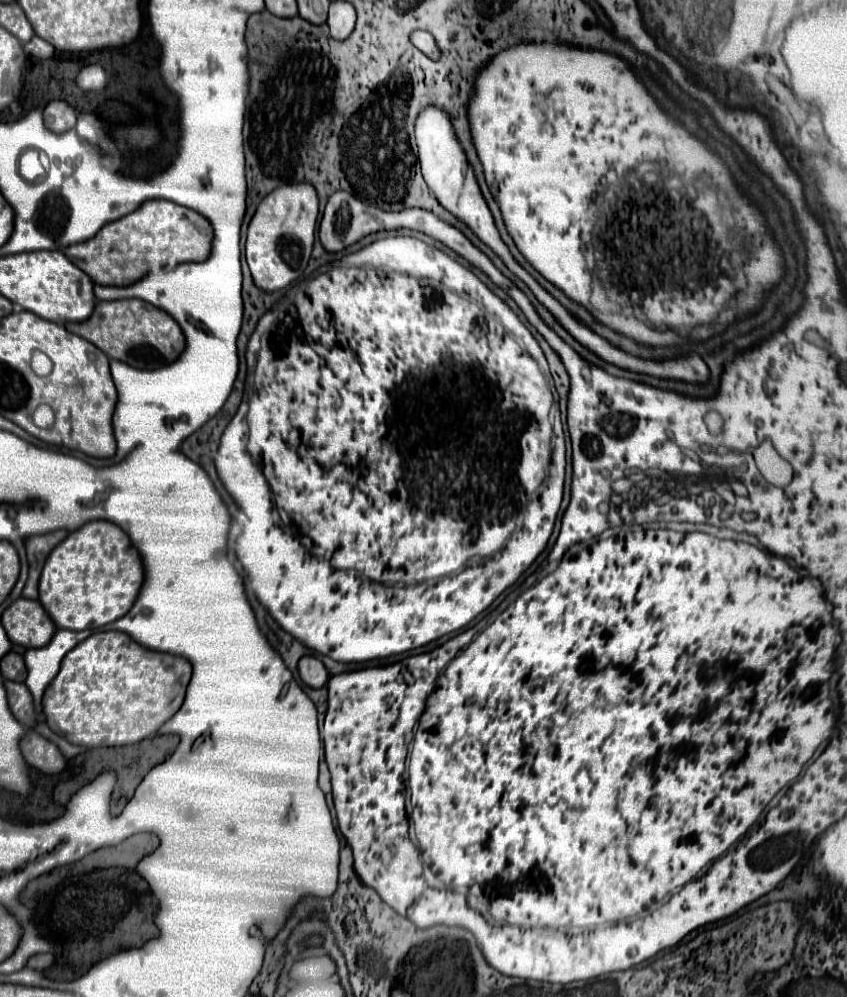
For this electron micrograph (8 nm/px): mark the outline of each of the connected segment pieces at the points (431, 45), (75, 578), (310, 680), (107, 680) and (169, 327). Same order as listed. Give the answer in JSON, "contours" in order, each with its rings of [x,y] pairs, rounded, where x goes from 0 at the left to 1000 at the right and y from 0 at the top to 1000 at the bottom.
{"contours":[[[[490,31],[490,33],[485,35],[485,41],[488,41],[506,59],[518,59],[518,57],[521,57],[521,51],[518,51],[518,47],[516,47],[516,43],[514,43],[514,39],[511,39],[509,33],[504,33],[504,31]]],[[[105,523],[58,557],[46,583],[46,603],[72,631],[117,631],[152,615],[169,583],[169,563],[150,535],[131,523]]],[[[360,657],[353,663],[353,677],[367,689],[381,689],[388,681],[388,675],[386,675],[381,663],[377,663],[372,657]]],[[[119,633],[107,637],[103,643],[81,653],[72,665],[70,677],[63,681],[51,699],[55,727],[79,743],[98,749],[143,749],[169,743],[183,737],[188,729],[204,719],[216,707],[218,693],[226,681],[228,669],[221,661],[202,655],[178,653],[157,643],[143,633]]],[[[166,300],[145,302],[119,302],[107,320],[98,324],[79,324],[84,334],[107,342],[129,358],[152,364],[162,370],[183,370],[204,364],[218,350],[218,338],[211,324],[200,314],[181,308]]]]}

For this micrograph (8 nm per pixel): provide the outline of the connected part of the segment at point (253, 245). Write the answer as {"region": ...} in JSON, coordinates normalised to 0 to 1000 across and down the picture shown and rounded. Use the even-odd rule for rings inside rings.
{"region":[[[362,184],[334,186],[318,194],[303,208],[294,232],[292,232],[292,264],[301,286],[315,294],[339,290],[351,282],[367,258],[367,248],[372,242],[372,226],[377,216],[374,194]]]}

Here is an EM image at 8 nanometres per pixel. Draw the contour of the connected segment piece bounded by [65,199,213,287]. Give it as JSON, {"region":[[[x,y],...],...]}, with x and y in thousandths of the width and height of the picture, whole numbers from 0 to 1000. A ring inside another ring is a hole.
{"region":[[[188,200],[174,202],[145,220],[126,224],[110,240],[77,250],[77,256],[115,286],[145,288],[162,282],[157,274],[162,270],[159,262],[164,254],[174,254],[174,250],[178,250],[178,268],[207,268],[211,264],[242,262],[249,254],[249,244],[251,230],[242,218],[221,208]]]}

